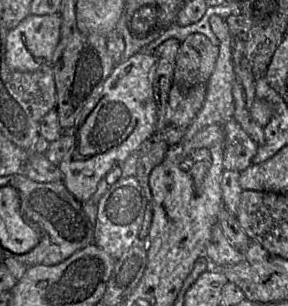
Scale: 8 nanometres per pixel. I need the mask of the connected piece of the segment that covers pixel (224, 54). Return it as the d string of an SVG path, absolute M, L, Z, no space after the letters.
M220 16L210 17L210 25L218 39L219 55L207 82L207 91L201 110L187 127L188 133L180 143L186 143L199 130L212 124L224 125L233 118L235 104L233 85L234 64L230 45L229 28Z

